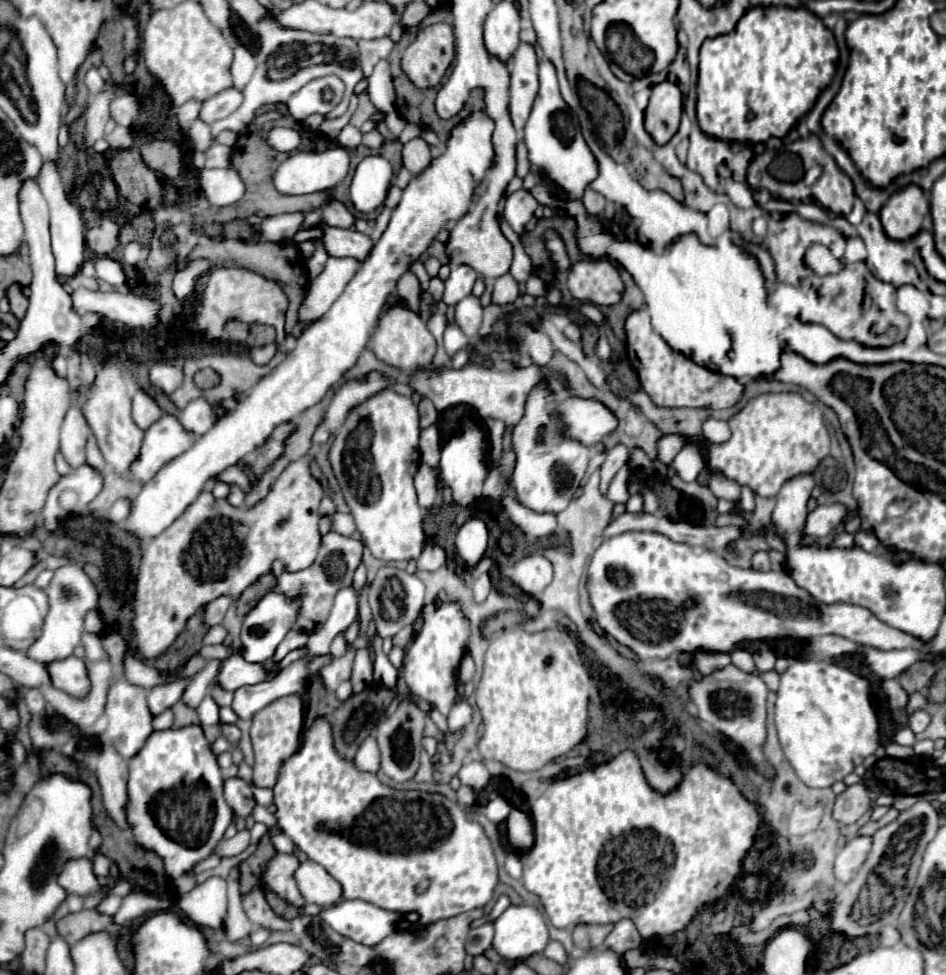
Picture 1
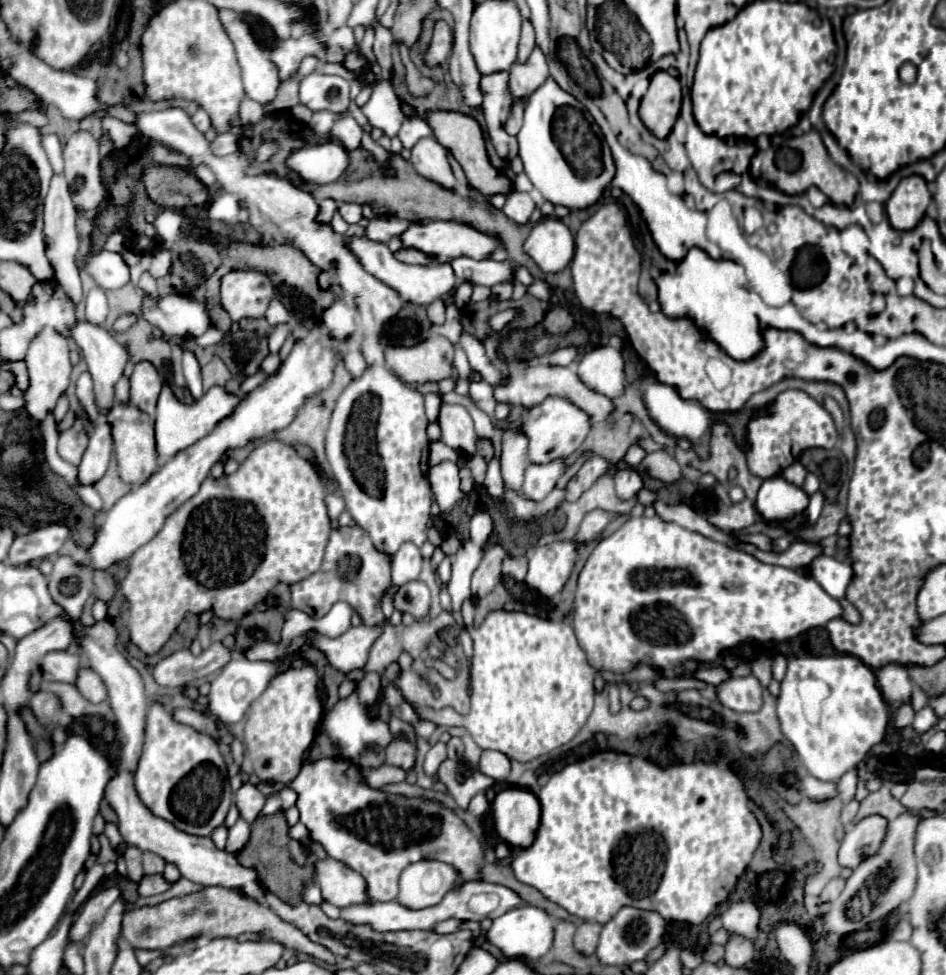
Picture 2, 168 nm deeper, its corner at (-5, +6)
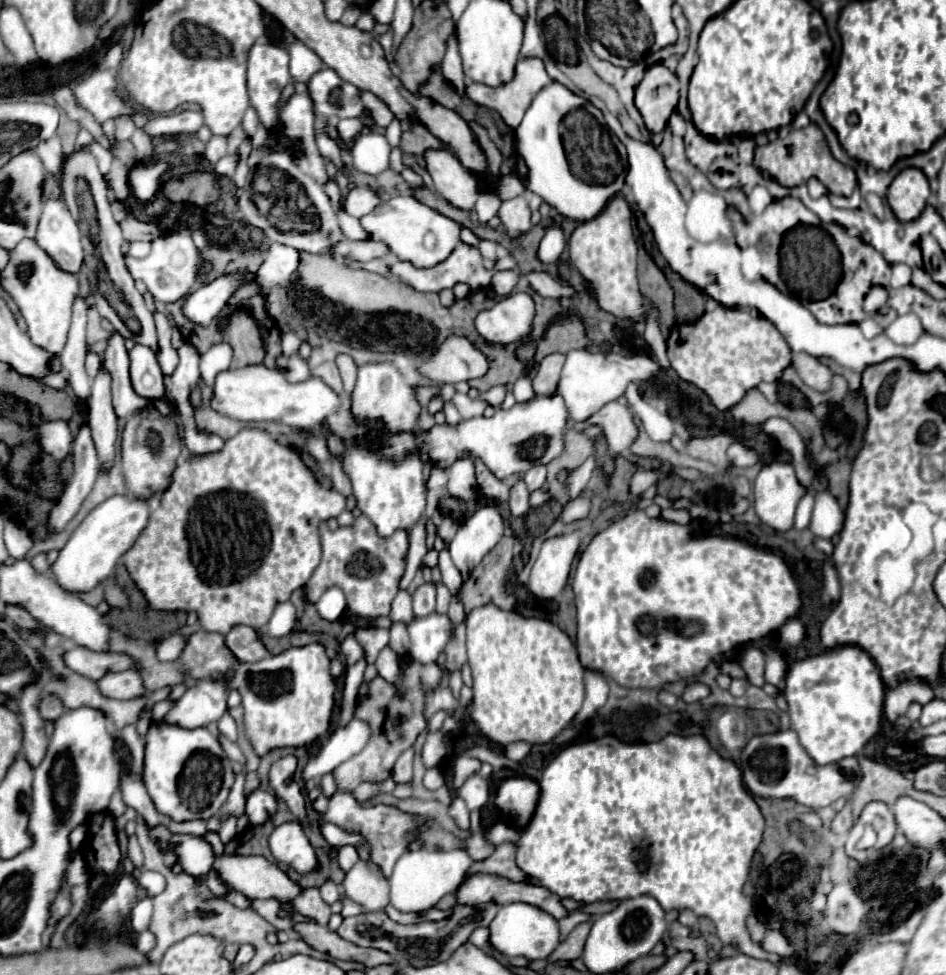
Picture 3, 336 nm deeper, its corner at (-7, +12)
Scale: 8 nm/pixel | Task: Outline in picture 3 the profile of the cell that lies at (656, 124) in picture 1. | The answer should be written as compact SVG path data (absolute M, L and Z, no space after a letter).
M654 64L646 70L636 88L636 108L640 110L646 128L656 134L666 128L680 96L678 78L664 64Z

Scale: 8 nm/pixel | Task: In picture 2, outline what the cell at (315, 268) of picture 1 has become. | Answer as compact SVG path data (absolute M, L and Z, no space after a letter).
M326 198L326 200L320 200L320 222L330 222L332 220L332 214L336 210L336 202L332 198Z

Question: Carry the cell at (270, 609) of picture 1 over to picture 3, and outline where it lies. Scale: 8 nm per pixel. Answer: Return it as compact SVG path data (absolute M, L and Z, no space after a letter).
M172 634L170 638L162 640L156 648L156 656L160 662L176 662L186 646L186 636L182 634Z

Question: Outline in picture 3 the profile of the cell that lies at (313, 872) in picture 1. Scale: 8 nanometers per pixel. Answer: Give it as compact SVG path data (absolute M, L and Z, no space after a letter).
M358 860L352 866L352 870L346 872L342 886L346 896L358 902L368 912L382 910L388 904L390 896L388 880L384 878L382 870L372 862Z

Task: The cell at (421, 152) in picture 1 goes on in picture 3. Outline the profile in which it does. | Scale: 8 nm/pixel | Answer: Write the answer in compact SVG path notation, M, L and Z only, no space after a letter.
M428 148L424 152L426 170L432 176L434 188L444 196L452 206L462 210L474 210L476 198L480 194L478 180L458 162L458 158L442 148Z

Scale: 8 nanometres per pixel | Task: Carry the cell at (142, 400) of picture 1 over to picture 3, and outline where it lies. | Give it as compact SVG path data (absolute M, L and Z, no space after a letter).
M136 344L130 352L132 388L144 398L164 398L164 376L152 348Z

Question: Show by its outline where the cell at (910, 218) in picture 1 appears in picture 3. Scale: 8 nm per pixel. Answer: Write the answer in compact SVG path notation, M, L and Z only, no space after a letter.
M918 168L902 170L888 190L888 204L900 222L910 222L920 216L930 196L928 178Z

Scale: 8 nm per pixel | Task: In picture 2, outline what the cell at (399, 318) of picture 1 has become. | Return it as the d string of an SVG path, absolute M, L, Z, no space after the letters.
M430 336L412 348L390 346L386 350L388 366L408 384L426 384L452 378L454 346L444 336Z

